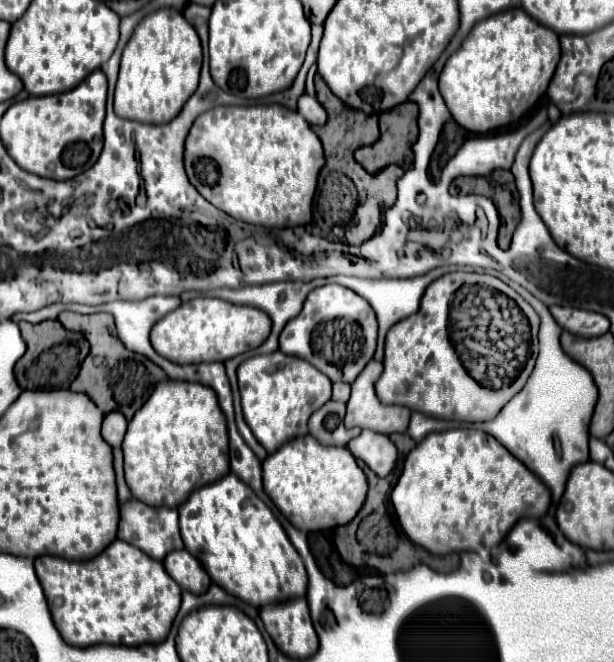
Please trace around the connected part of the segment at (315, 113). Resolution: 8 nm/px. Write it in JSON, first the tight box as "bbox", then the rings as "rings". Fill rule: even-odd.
{"bbox":[298,94,328,126],"rings":[[[304,94],[300,100],[298,100],[298,112],[314,126],[324,126],[326,120],[328,120],[328,114],[326,110],[320,106],[320,102],[308,94]]]}

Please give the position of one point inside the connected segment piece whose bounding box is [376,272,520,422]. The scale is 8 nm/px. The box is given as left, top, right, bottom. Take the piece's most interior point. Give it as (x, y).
(421, 367)

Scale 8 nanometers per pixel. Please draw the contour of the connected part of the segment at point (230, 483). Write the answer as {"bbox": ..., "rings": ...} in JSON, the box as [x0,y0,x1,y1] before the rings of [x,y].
{"bbox":[178,474,308,608],"rings":[[[228,474],[218,482],[212,482],[208,486],[202,486],[202,490],[192,492],[190,498],[178,508],[178,514],[186,550],[190,550],[190,554],[194,554],[198,562],[202,562],[212,582],[222,586],[228,594],[240,598],[242,602],[248,602],[254,608],[270,606],[274,602],[286,602],[286,598],[306,596],[308,574],[300,554],[294,550],[284,528],[274,518],[272,510],[238,476]]]}

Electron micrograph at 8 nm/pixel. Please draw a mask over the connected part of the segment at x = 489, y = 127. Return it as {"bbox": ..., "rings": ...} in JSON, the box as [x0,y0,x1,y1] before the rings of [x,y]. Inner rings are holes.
{"bbox":[440,8,560,134],"rings":[[[522,8],[506,10],[478,22],[472,28],[472,32],[466,36],[462,46],[450,56],[440,74],[440,94],[452,118],[462,128],[474,134],[488,134],[512,122],[518,122],[520,116],[524,116],[524,112],[538,102],[538,98],[546,92],[550,84],[558,60],[560,60],[560,40],[554,30],[532,20]]]}

